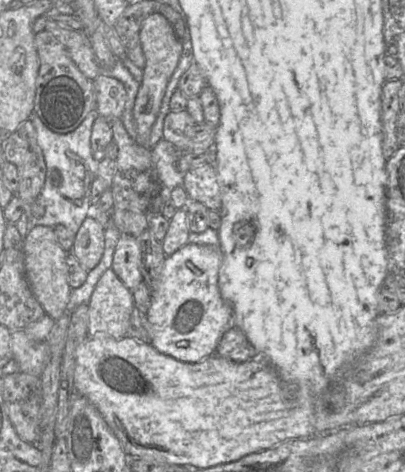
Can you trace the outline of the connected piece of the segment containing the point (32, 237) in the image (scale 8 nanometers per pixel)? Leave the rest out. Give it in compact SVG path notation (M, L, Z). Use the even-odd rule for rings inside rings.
M38 225L24 238L25 271L30 289L43 307L45 313L54 320L66 311L72 292L68 282L66 251L59 245L53 227Z

